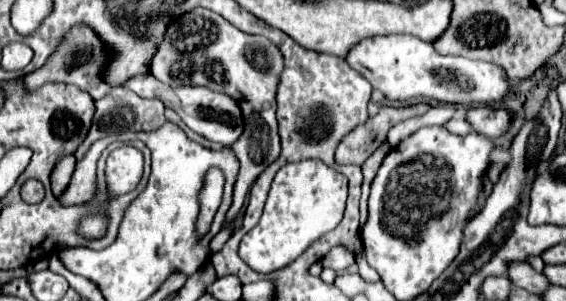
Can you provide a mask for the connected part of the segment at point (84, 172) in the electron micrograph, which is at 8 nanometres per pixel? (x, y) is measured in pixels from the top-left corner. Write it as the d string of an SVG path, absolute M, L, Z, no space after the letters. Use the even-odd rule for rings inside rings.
M111 136L101 138L91 144L83 160L77 160L71 182L67 190L59 196L61 204L81 204L89 201L95 194L97 160L101 152L111 144Z

